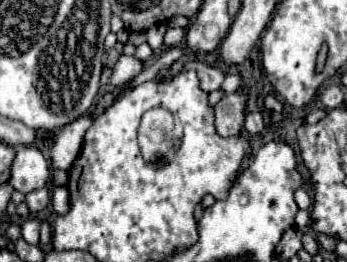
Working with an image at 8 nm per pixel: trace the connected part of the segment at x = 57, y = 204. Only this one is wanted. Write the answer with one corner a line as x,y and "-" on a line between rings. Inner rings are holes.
58,187
58,189
54,189
54,195
52,195
52,205
54,205
54,211
56,211
58,215
64,215
64,213
70,209
68,189
66,189
66,187

